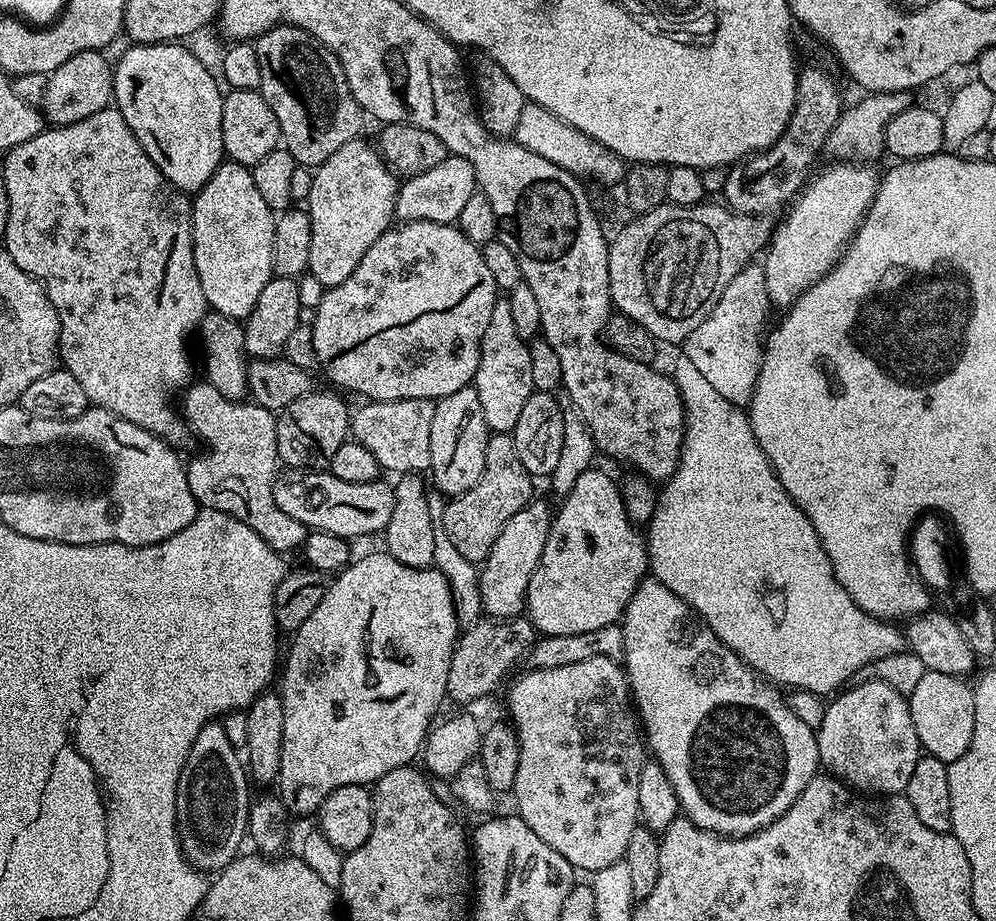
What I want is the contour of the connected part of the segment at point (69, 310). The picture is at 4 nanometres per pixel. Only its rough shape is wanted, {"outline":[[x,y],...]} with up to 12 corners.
{"outline":[[115,106],[7,149],[3,251],[95,407],[164,438],[209,311]]}

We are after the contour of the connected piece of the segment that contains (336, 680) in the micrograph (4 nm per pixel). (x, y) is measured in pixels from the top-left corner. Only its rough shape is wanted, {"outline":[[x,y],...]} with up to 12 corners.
{"outline":[[353,559],[291,637],[278,795],[411,765],[458,625],[435,567]]}

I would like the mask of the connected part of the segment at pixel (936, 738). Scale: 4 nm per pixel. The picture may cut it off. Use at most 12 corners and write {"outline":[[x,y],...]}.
{"outline":[[926,671],[908,694],[928,754],[974,738],[973,685]]}

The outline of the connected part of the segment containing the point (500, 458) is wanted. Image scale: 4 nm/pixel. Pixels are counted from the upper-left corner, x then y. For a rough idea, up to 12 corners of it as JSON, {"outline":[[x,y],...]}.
{"outline":[[492,432],[482,478],[444,524],[472,564],[534,499],[511,435]]}

